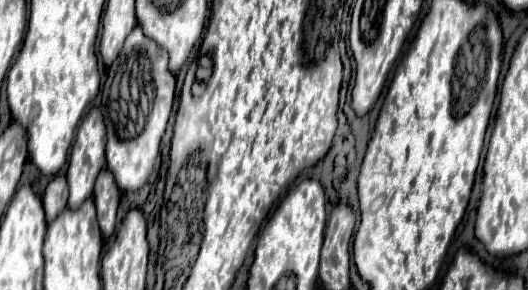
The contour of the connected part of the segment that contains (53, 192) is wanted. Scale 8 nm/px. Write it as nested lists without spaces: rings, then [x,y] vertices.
[[[57,175],[45,189],[43,195],[43,207],[47,221],[55,221],[55,217],[67,207],[67,197],[69,197],[69,185],[65,175]]]

